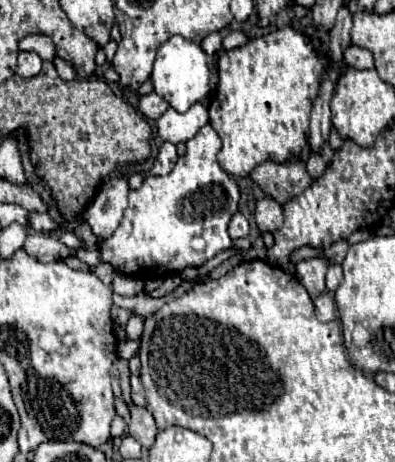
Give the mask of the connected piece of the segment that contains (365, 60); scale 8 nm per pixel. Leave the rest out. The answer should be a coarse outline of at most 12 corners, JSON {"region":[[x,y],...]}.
{"region":[[359,46],[343,52],[343,64],[373,68],[373,54]]}

